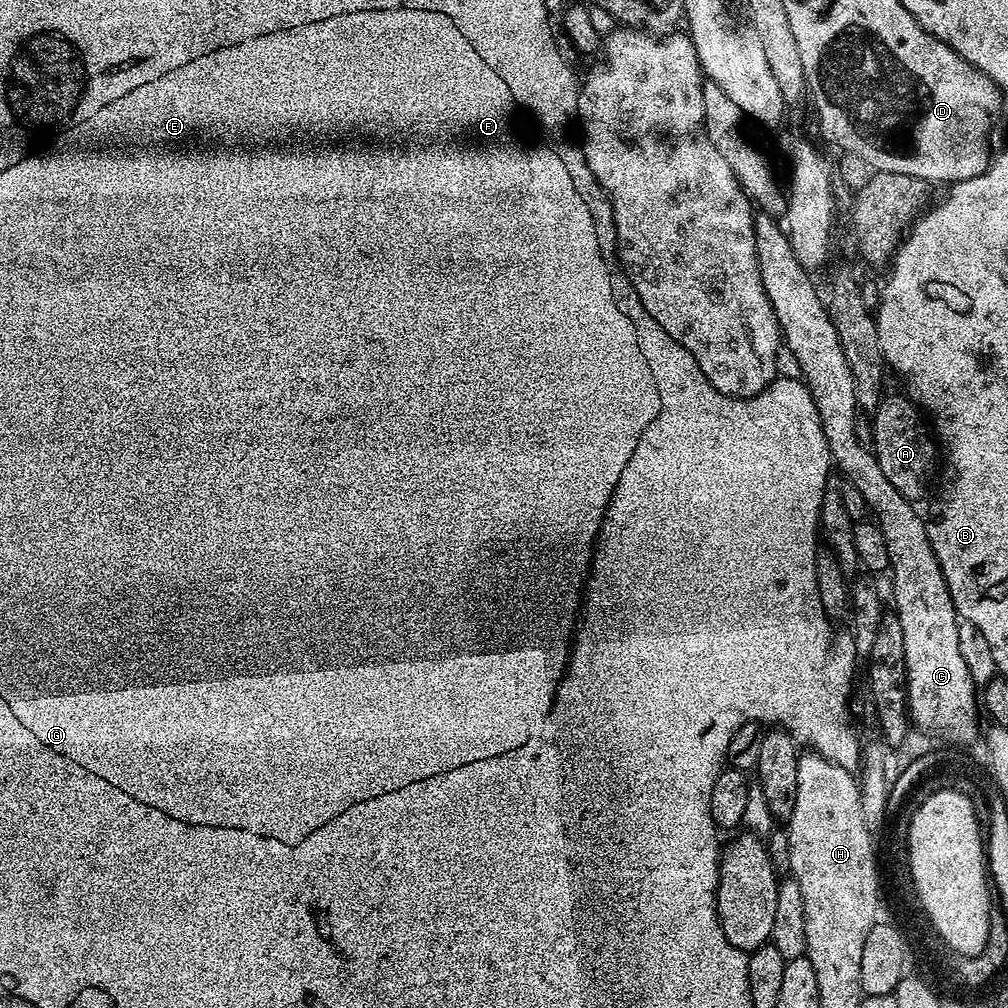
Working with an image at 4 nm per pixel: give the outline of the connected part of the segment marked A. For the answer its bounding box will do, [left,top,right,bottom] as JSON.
[872,394,938,502]

